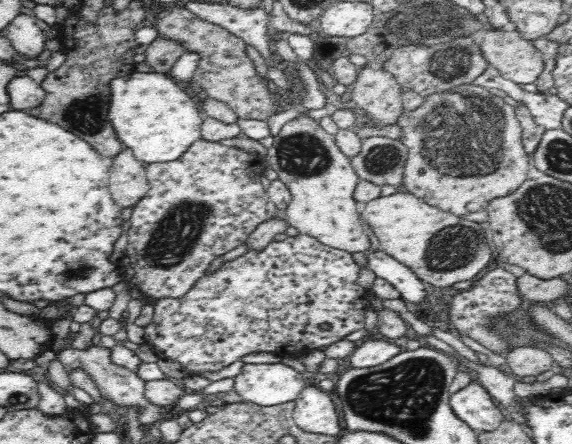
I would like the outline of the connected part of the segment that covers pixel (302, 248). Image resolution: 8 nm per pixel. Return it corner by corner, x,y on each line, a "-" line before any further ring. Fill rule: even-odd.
303,234
270,242
261,252
248,250
234,260
223,262
214,273
201,276
183,297
158,299
153,306
151,324
143,328
144,342
152,344
161,358
179,362
182,368
192,372
217,372
253,352
300,357
339,342
364,327
369,306
368,292
357,284
360,266
351,255
-
321,324
329,324
330,328
325,330

